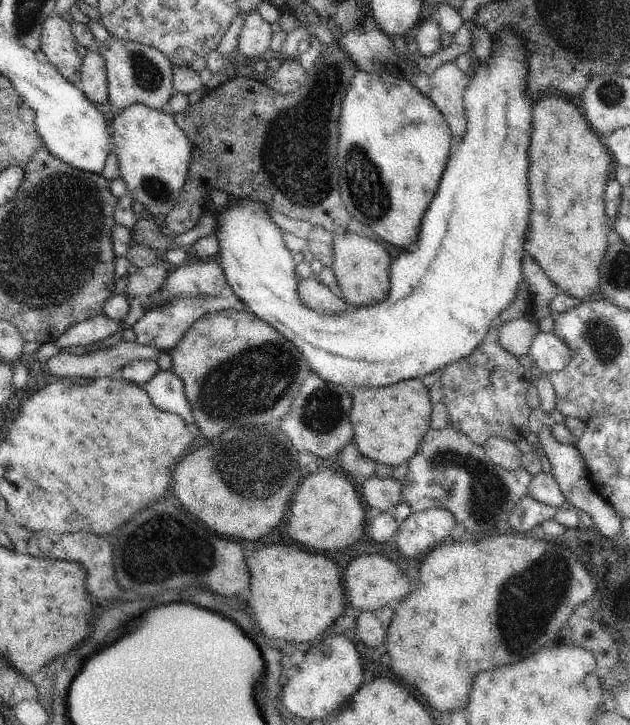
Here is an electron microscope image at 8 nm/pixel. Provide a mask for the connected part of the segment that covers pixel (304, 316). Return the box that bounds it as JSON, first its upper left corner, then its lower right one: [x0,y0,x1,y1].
[215,28,532,388]

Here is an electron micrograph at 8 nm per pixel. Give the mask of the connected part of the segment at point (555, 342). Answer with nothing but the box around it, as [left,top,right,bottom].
[528,332,570,376]

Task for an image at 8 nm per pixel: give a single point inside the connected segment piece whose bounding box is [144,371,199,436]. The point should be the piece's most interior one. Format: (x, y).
(167, 392)

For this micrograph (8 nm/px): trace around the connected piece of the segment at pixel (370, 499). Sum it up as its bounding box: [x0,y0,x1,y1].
[359,476,401,514]

